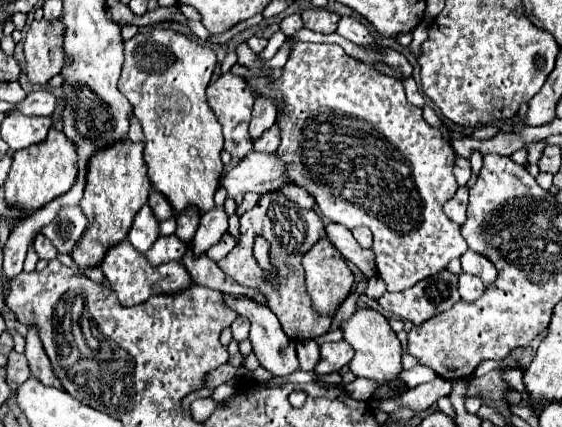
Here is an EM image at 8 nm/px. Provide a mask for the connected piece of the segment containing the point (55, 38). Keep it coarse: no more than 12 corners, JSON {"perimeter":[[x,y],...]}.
{"perimeter":[[33,21],[25,75],[45,85],[69,59],[61,21]]}

